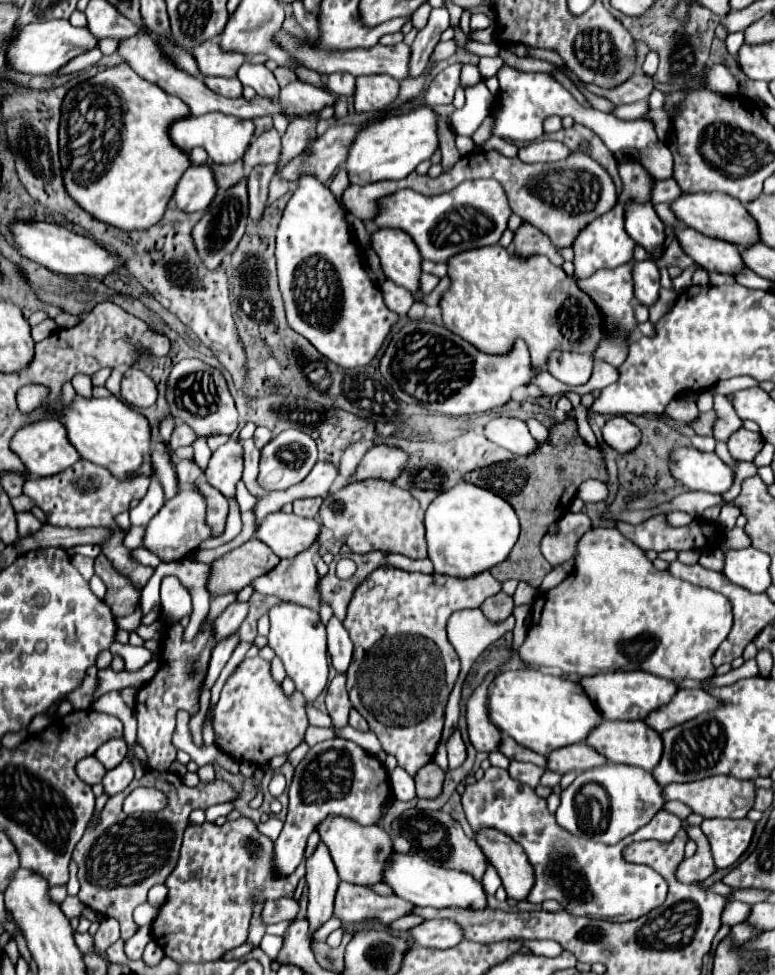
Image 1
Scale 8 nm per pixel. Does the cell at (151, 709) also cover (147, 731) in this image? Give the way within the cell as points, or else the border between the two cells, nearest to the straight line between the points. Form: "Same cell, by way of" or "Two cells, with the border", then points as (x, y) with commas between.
Same cell, by way of (149, 720)

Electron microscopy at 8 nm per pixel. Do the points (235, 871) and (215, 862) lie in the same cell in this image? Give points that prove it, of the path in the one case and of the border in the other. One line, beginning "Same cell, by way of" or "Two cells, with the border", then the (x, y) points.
Same cell, by way of (226, 867)

